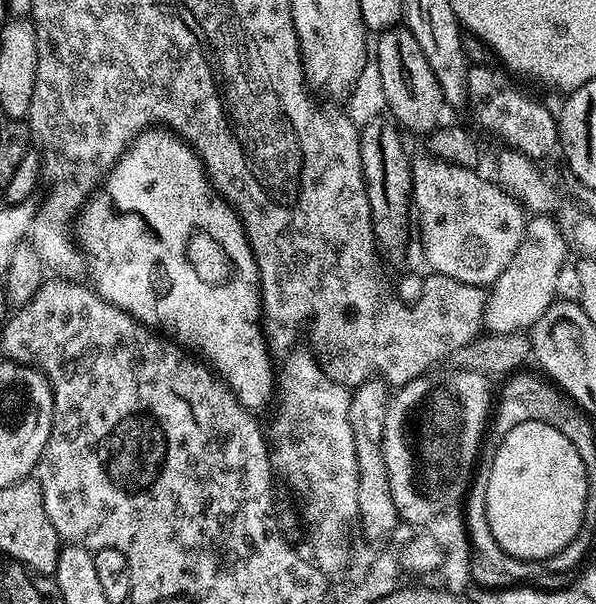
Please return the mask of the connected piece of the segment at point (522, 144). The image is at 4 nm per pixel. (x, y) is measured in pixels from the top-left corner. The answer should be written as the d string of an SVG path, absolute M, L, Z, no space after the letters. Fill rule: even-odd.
M477 62L470 67L467 74L468 111L473 111L474 122L495 139L502 140L500 143L504 147L528 156L534 162L541 162L552 148L554 151L558 147L554 109L540 104L533 96L524 96L513 85L514 77L497 68L488 68L485 62Z

